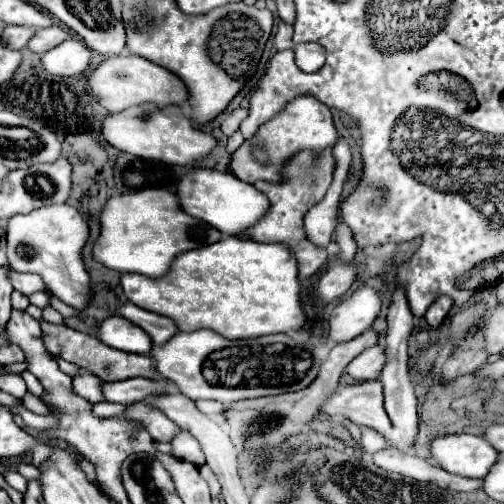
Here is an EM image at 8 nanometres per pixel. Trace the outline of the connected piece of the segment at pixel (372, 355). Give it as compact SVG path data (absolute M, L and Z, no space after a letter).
M375 344L351 360L351 364L347 366L347 374L359 382L375 380L385 364L387 364L387 352L385 348Z

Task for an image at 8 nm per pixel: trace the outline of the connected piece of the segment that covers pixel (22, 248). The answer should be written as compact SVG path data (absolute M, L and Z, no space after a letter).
M53 204L29 214L17 214L7 220L7 258L9 266L17 272L39 274L61 302L75 310L85 310L91 302L91 278L83 264L83 246L89 238L87 220L69 204Z

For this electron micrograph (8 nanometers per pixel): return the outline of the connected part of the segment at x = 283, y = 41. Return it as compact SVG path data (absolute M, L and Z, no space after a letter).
M279 22L279 28L277 28L277 36L275 36L275 40L273 40L275 48L277 48L277 50L285 50L285 48L291 48L291 46L293 46L291 38L293 38L293 26L289 26L289 24L285 24L285 22Z

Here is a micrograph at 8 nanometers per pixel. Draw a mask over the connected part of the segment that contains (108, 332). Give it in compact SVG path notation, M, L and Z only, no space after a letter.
M111 316L109 320L105 320L97 332L97 338L111 348L135 354L149 354L153 348L153 340L149 338L149 334L123 316Z

